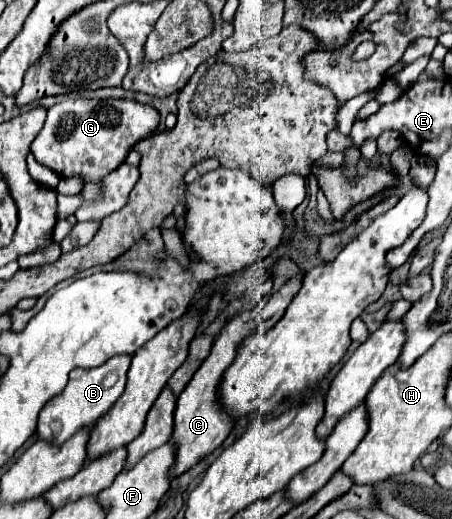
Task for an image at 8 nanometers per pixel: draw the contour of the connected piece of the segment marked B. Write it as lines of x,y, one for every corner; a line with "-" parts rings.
116,355
100,367
92,367
92,369
76,367
76,369
72,369
66,389
60,395
56,395
52,401
48,401
48,405
40,411
38,427
36,427
38,439
44,439
52,445
62,445
76,431
86,429
88,425
94,425
104,413
108,413
110,407
124,393
126,371
130,367
130,359
132,359
130,355

